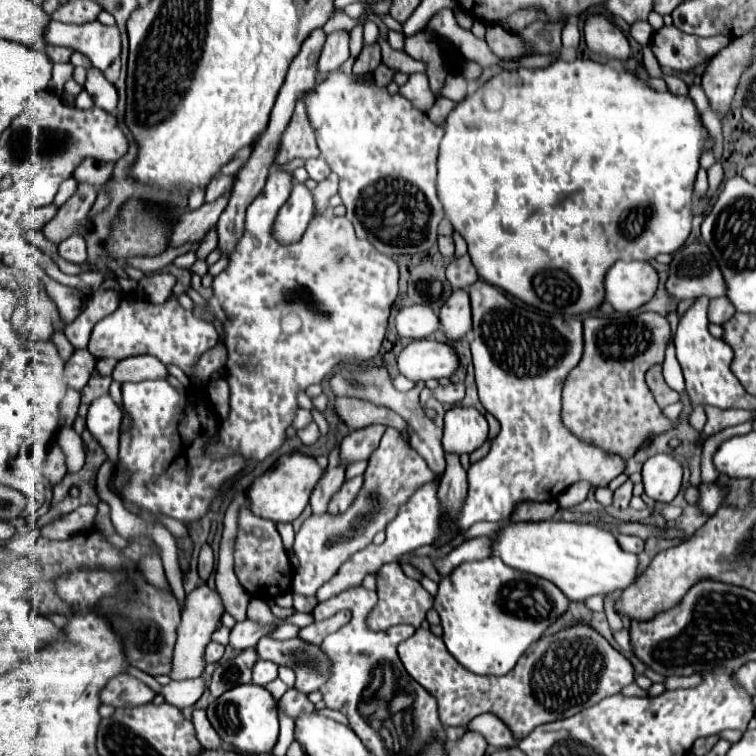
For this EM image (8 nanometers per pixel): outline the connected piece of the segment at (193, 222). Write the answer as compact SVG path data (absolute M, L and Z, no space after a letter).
M229 193L213 203L203 203L195 211L183 213L179 223L173 227L165 249L171 249L171 247L175 249L185 243L199 243L203 239L203 235L207 233L207 229L217 223L219 215L223 213L223 207L227 205L227 199L229 199Z

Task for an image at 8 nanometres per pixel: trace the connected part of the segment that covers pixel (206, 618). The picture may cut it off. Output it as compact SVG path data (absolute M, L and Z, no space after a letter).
M195 587L185 601L185 609L181 615L181 625L179 625L179 637L177 637L177 645L175 645L175 655L173 655L173 673L171 679L191 679L191 677L199 677L203 673L203 651L205 645L211 641L211 633L217 629L217 623L221 619L221 615L225 613L225 605L223 599L219 595L217 589L211 587Z

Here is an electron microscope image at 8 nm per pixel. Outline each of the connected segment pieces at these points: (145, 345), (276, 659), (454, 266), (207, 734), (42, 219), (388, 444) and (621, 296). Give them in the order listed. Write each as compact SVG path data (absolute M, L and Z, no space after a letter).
M131 295L127 297L121 299L121 305L117 307L115 313L107 315L93 327L93 333L89 339L89 351L95 359L115 357L119 361L131 355L149 353L149 355L155 355L159 361L173 363L181 367L185 373L189 373L195 361L207 349L217 345L219 335L215 333L215 327L197 319L191 311L185 311L173 295L165 305L153 305L149 301L141 301Z
M263 637L257 643L259 659L269 659L277 665L289 665L297 673L295 689L301 693L317 691L329 679L329 663L319 647L313 647L301 639L275 641Z
M469 255L455 257L449 263L449 267L447 267L447 279L449 279L453 289L467 289L467 287L471 287L471 283L475 283L479 279L477 269L471 263Z
M203 709L193 711L193 725L195 725L195 733L197 733L197 739L203 745L203 749L207 749L207 751L221 749L221 737L211 727Z
M47 205L43 209L35 209L23 215L23 219L19 221L19 227L23 227L23 233L31 231L31 229L41 229L49 219L53 219L53 215L57 213L55 205Z
M387 427L377 451L371 455L367 471L365 471L365 485L359 491L357 499L343 515L321 515L309 517L299 533L295 535L293 553L299 555L301 567L293 577L291 593L311 597L315 591L329 581L339 567L357 551L371 545L375 533L385 531L385 527L395 519L399 507L411 497L415 487L421 487L427 481L433 481L435 473L427 467L423 457L411 447L409 439L403 437L397 429Z
M617 261L603 281L605 301L615 311L635 311L655 295L657 283L657 271L647 261Z

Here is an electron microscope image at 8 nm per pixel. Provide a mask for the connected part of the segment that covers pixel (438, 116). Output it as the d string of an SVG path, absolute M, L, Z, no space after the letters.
M439 99L439 101L427 111L427 117L429 117L435 125L443 125L447 113L449 113L453 107L455 107L453 101L449 101L449 99Z

